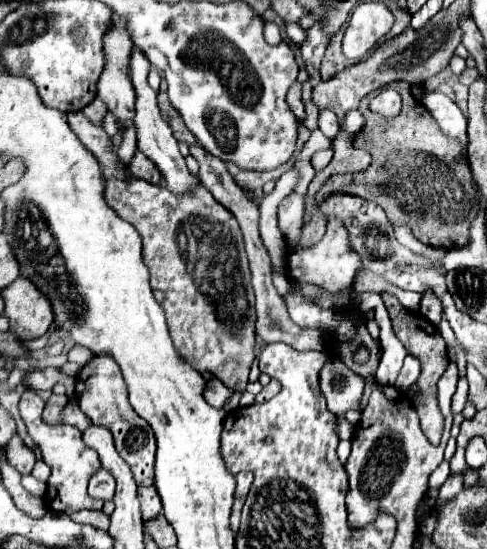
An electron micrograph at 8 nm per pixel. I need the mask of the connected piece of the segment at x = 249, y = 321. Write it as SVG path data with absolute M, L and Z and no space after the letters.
M82 111L68 113L68 125L86 145L86 149L90 153L96 153L106 179L106 201L124 221L132 223L142 237L142 255L144 263L150 269L150 285L152 289L160 289L166 293L162 309L166 313L170 337L180 357L188 361L188 365L198 369L198 373L212 373L230 391L246 391L248 371L256 357L256 311L250 283L250 265L236 217L232 217L232 213L228 213L228 209L224 209L212 197L212 193L204 189L204 185L196 185L196 189L176 195L162 183L152 185L150 181L132 177L128 173L128 165L118 159L116 141L108 137L104 129L92 125Z

